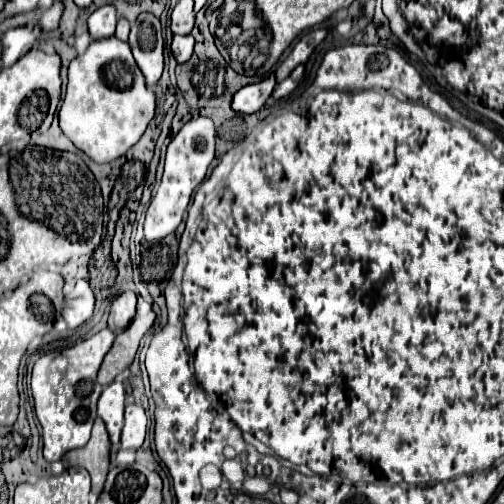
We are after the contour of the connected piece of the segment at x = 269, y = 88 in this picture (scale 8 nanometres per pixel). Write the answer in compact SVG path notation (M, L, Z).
M270 75L270 77L266 77L266 79L260 81L260 83L242 87L242 89L234 95L234 99L232 99L232 109L234 109L236 113L242 113L242 115L260 111L262 105L266 103L266 99L272 95L274 85L276 85L276 79L274 79L274 75Z

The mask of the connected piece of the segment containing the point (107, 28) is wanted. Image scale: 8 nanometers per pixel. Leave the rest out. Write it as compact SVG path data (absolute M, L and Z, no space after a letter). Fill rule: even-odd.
M104 5L100 9L96 9L90 17L88 17L88 29L90 29L90 37L94 41L98 39L108 39L114 35L116 31L116 9L112 5Z

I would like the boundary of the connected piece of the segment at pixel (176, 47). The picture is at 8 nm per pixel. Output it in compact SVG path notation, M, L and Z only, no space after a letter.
M174 35L172 39L172 53L178 63L186 63L190 59L194 47L194 37L192 35Z

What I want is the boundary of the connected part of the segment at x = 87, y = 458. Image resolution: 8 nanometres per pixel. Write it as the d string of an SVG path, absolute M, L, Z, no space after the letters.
M98 417L92 427L92 437L86 443L86 447L68 451L64 455L68 465L72 467L84 467L92 477L92 493L100 495L108 469L110 469L110 437L106 431L104 421Z

